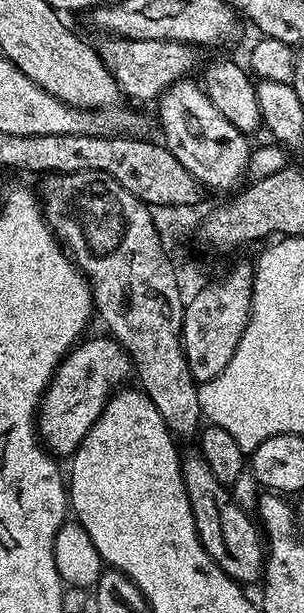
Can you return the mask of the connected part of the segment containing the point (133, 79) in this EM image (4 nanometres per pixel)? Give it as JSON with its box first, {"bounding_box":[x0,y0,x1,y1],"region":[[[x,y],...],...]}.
{"bounding_box":[96,37,200,100],"region":[[[106,37],[103,40],[96,47],[98,56],[112,73],[119,90],[134,99],[157,100],[173,83],[191,74],[189,71],[197,65],[200,53],[195,44],[180,41],[136,41],[117,37]]]}

